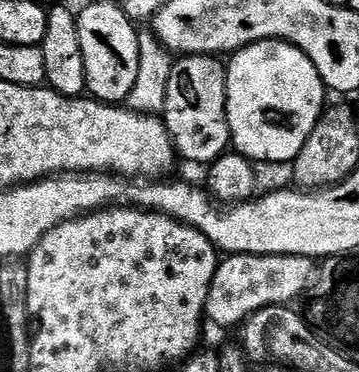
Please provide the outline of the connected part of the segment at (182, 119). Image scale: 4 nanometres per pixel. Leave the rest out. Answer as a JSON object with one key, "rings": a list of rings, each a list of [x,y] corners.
{"rings":[[[190,57],[173,66],[164,122],[174,141],[174,148],[190,163],[213,165],[231,150],[230,126],[226,116],[227,68],[214,57]]]}

